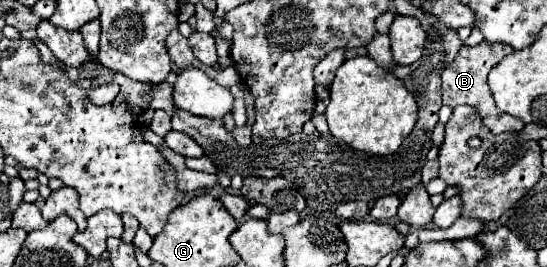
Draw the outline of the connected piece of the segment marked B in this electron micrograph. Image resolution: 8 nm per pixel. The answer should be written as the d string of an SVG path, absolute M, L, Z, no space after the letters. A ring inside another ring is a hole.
M482 41L478 43L476 47L470 47L470 45L462 45L460 47L460 53L458 57L446 65L446 69L442 71L442 103L444 105L450 105L450 107L456 107L456 105L470 105L476 109L476 113L480 115L482 123L490 129L490 133L498 135L498 133L506 133L506 131L514 131L518 133L524 123L518 121L516 117L510 117L506 113L498 113L498 107L494 103L494 97L490 93L490 87L486 85L486 77L490 73L490 69L494 65L498 65L506 55L510 55L514 49L506 43L488 43L488 41Z

